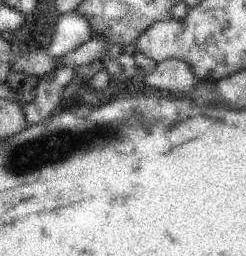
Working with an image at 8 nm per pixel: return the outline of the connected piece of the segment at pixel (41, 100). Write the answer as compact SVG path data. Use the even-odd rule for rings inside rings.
M57 68L34 84L34 95L25 107L28 126L40 124L60 107L62 91L75 77L75 68Z

